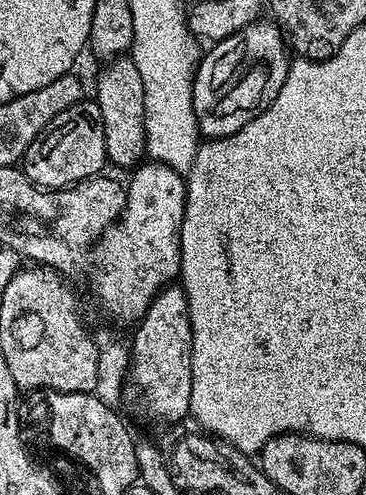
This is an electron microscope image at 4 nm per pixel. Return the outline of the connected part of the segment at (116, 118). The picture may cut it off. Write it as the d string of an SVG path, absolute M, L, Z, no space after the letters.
M131 56L115 57L107 62L96 77L96 106L102 111L102 127L106 135L106 155L111 164L131 170L145 160L146 123L143 121L142 75L134 67Z

